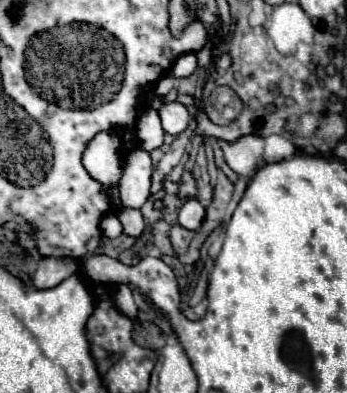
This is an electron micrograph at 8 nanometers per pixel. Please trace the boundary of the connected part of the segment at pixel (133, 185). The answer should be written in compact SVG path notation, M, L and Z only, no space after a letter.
M127 156L127 166L121 178L121 200L125 208L141 208L149 198L151 186L151 160Z

